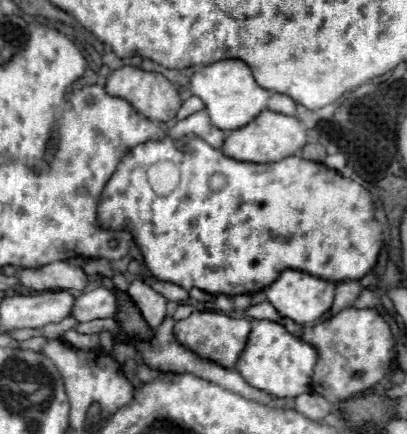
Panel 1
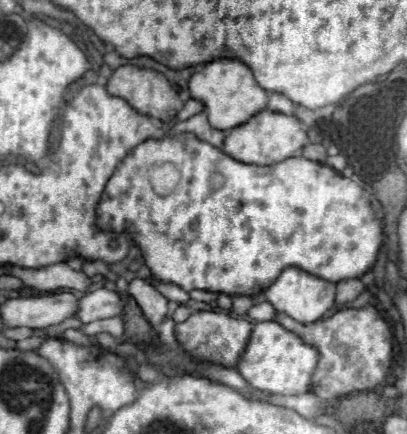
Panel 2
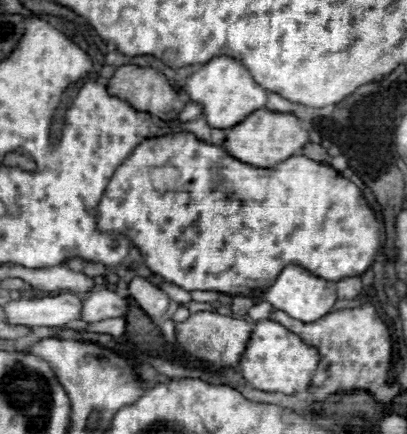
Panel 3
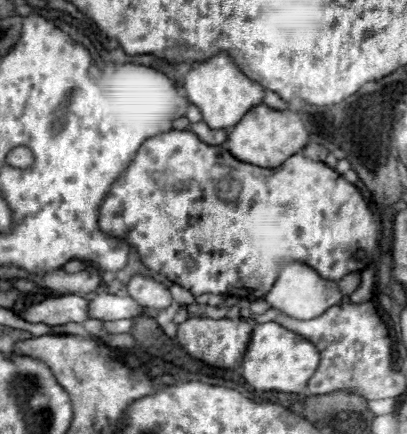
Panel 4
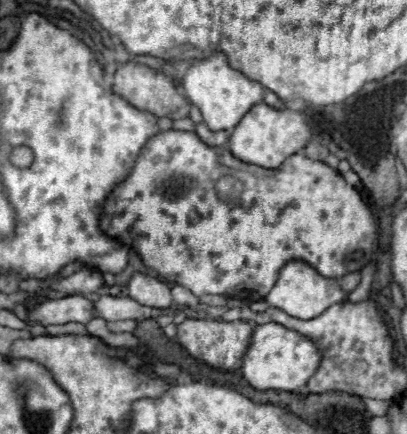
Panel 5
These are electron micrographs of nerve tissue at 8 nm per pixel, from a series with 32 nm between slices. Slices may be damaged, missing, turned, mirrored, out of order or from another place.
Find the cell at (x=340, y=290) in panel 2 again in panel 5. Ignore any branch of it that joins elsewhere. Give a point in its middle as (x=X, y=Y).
(x=349, y=282)

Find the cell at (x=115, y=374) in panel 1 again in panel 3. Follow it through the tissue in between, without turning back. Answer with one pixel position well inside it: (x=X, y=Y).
(x=100, y=381)

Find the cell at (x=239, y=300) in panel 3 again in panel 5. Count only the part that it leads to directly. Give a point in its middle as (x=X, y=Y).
(x=357, y=352)

